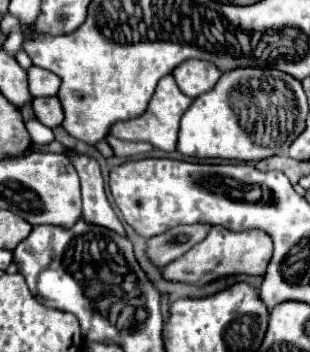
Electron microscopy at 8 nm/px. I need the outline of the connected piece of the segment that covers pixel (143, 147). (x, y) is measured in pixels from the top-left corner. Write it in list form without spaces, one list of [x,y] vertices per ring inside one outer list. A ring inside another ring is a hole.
[[[107,136],[107,142],[109,142],[109,146],[115,150],[115,154],[121,158],[129,158],[129,156],[139,156],[139,154],[147,154],[147,152],[151,152],[153,150],[153,146],[151,144],[147,144],[147,142],[125,142],[125,140],[119,140],[119,138],[115,138],[115,136]]]

